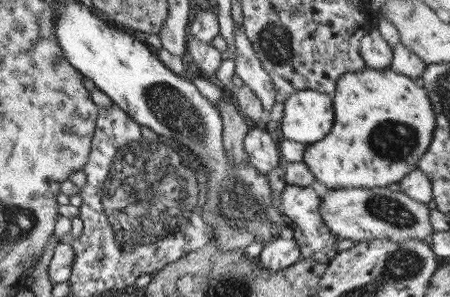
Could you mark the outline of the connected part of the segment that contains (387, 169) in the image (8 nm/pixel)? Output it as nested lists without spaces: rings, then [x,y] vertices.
[[[364,66],[362,70],[339,76],[330,96],[333,109],[331,130],[320,141],[307,145],[302,156],[302,163],[313,174],[315,181],[329,190],[387,188],[389,184],[398,184],[403,176],[416,169],[417,161],[431,142],[434,127],[431,102],[417,80],[390,67],[377,70]]]

